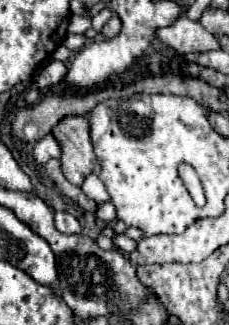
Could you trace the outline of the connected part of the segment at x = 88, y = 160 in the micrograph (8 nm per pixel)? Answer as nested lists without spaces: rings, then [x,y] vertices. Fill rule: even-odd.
[[[85,116],[63,118],[53,128],[53,134],[63,146],[61,164],[65,178],[71,184],[81,186],[83,180],[93,172],[93,166],[97,162],[89,136],[89,120]]]

